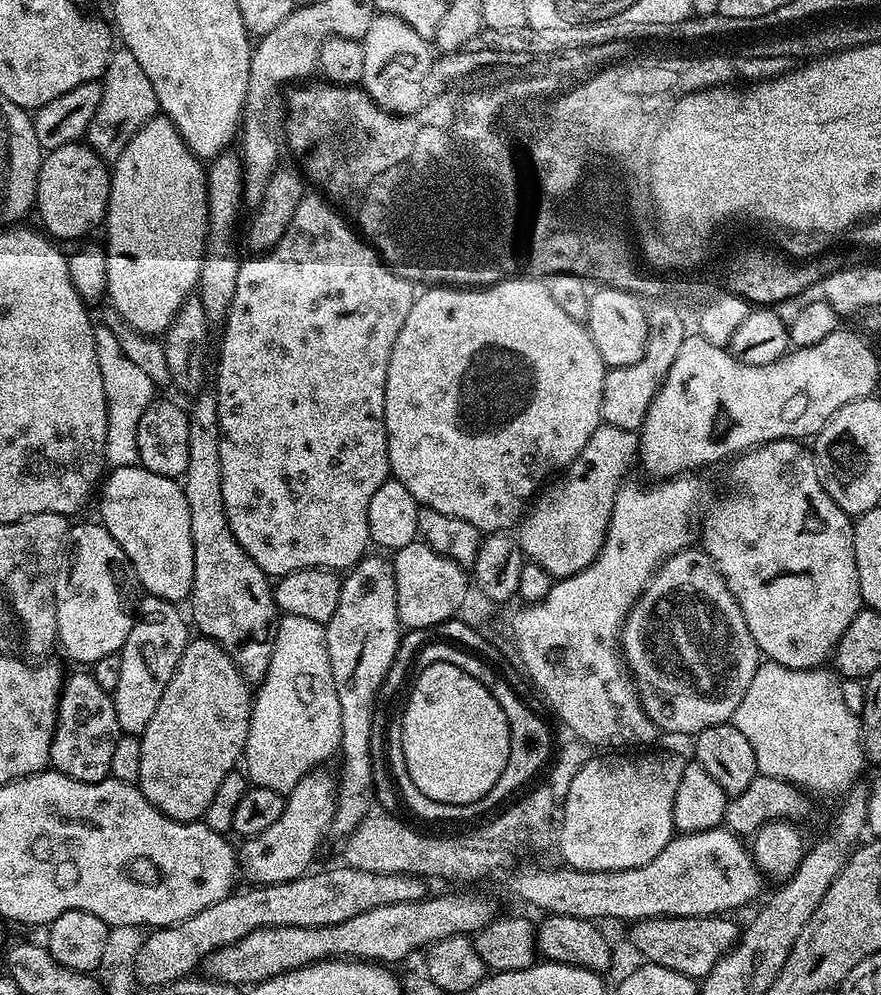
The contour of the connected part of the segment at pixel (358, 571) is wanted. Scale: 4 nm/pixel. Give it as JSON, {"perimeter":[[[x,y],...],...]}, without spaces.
{"perimeter":[[[365,555],[364,559],[343,577],[340,585],[338,606],[324,629],[330,670],[334,678],[334,690],[338,693],[338,706],[342,710],[342,738],[340,739],[340,772],[336,782],[336,809],[332,819],[331,831],[337,832],[340,838],[356,829],[373,811],[374,793],[372,790],[372,759],[370,758],[370,734],[374,726],[376,713],[376,695],[390,670],[390,662],[394,662],[394,654],[398,654],[402,625],[398,618],[398,602],[396,601],[396,583],[391,559],[383,560],[380,556]]]}

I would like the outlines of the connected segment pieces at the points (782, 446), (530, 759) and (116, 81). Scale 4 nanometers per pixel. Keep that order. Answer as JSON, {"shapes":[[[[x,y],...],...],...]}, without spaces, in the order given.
{"shapes":[[[[771,440],[768,444],[761,444],[759,448],[739,453],[731,461],[731,464],[733,492],[729,496],[722,497],[712,509],[709,507],[702,516],[703,551],[707,552],[709,558],[723,574],[730,594],[734,594],[734,598],[746,618],[746,626],[750,626],[750,634],[754,638],[754,642],[767,659],[778,662],[782,666],[790,666],[794,670],[827,665],[833,659],[842,634],[846,634],[850,622],[854,622],[854,618],[862,607],[860,587],[858,586],[858,566],[854,562],[853,517],[849,516],[847,512],[843,512],[834,502],[834,498],[830,498],[820,477],[820,467],[816,464],[813,449],[807,443],[798,440]]],[[[468,651],[465,656],[456,656],[454,666],[458,666],[458,670],[466,670],[466,674],[470,674],[470,678],[478,678],[478,682],[482,682],[487,686],[490,694],[494,694],[498,706],[502,706],[502,714],[506,714],[506,722],[510,726],[510,758],[506,762],[506,770],[502,770],[502,778],[498,778],[498,782],[484,796],[488,800],[488,804],[491,804],[495,809],[497,806],[503,805],[509,798],[515,797],[525,787],[523,784],[544,763],[543,768],[549,763],[554,752],[552,732],[548,729],[547,722],[542,717],[535,716],[524,705],[523,698],[506,681],[499,680],[499,678],[504,678],[498,675],[497,669],[489,664],[487,660],[482,660],[479,656]]],[[[120,46],[113,51],[102,83],[102,102],[98,102],[98,110],[94,110],[94,118],[86,133],[86,143],[101,160],[114,162],[122,150],[126,150],[130,138],[134,138],[134,134],[138,134],[138,130],[157,115],[160,103],[154,94],[154,86],[150,86],[150,78],[146,78],[146,70],[142,70],[138,58],[134,58],[134,54],[130,54],[126,47]]]]}

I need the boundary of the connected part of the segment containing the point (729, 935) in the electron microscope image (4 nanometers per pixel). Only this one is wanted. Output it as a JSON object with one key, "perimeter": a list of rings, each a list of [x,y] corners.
{"perimeter":[[[655,916],[649,920],[637,920],[631,925],[628,936],[632,944],[644,955],[643,959],[650,964],[666,966],[666,970],[674,970],[683,976],[703,978],[714,970],[714,966],[731,948],[735,948],[740,939],[741,925],[736,925],[732,918],[719,916]]]}

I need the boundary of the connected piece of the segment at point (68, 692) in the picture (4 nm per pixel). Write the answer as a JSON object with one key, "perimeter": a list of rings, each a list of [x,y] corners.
{"perimeter":[[[76,671],[80,672],[69,675],[60,692],[60,710],[50,746],[50,764],[55,771],[78,782],[102,782],[111,777],[110,761],[114,745],[122,734],[118,714],[114,714],[112,693],[98,686],[91,671]]]}

